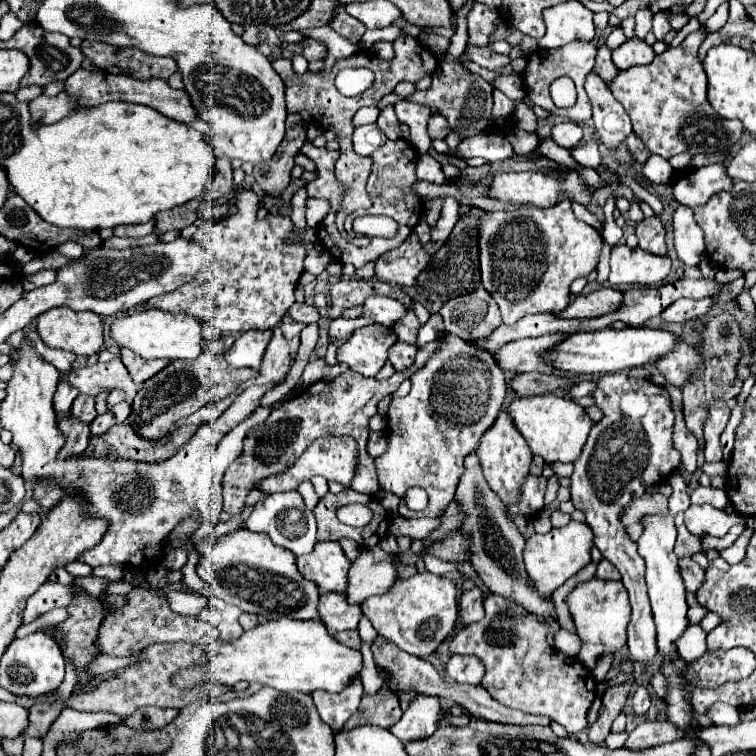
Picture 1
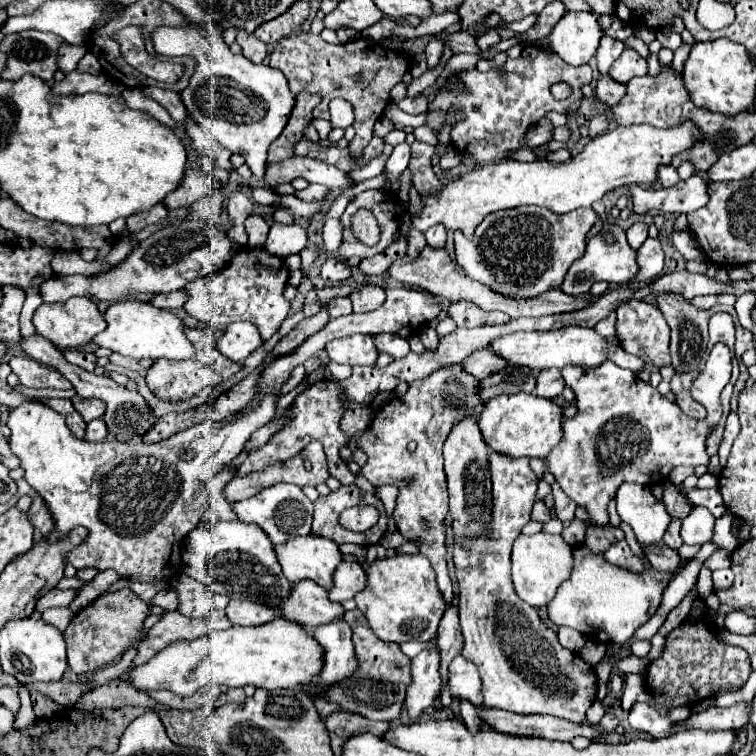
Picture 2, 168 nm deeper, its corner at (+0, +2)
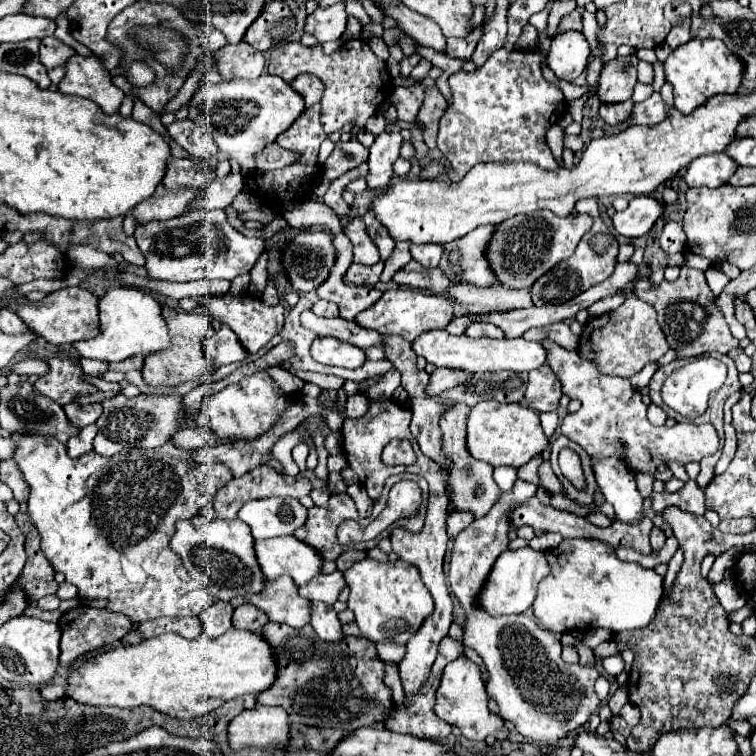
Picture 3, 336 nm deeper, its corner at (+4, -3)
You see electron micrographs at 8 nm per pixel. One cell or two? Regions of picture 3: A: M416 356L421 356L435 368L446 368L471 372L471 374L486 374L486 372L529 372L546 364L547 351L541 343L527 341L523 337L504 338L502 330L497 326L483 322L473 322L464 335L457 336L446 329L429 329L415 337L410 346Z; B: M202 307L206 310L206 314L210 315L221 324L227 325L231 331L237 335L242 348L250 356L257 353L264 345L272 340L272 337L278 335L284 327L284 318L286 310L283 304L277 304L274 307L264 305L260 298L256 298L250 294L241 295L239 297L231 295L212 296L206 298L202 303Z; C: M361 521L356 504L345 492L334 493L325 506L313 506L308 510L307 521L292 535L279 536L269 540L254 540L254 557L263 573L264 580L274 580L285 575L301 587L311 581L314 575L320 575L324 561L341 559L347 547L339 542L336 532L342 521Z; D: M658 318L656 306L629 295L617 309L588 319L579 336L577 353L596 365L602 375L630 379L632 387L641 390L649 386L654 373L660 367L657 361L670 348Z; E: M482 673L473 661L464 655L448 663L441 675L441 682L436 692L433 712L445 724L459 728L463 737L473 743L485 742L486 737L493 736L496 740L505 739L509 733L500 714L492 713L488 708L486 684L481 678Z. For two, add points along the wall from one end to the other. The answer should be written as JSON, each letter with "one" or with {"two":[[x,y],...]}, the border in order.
{"A":{"two":[[464,335],[484,336],[503,338]]},"B":"one","C":{"two":[[292,535],[312,547],[322,560]]},"D":{"two":[[656,362],[647,362],[630,378]]},"E":"one"}

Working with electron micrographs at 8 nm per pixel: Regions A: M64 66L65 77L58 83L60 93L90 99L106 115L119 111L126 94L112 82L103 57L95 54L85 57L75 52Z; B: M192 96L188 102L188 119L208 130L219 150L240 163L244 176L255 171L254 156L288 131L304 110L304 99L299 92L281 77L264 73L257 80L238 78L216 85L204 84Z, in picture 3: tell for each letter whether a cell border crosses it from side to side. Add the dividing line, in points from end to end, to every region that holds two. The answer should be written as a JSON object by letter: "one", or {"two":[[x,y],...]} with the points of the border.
{"A":"one","B":"one"}

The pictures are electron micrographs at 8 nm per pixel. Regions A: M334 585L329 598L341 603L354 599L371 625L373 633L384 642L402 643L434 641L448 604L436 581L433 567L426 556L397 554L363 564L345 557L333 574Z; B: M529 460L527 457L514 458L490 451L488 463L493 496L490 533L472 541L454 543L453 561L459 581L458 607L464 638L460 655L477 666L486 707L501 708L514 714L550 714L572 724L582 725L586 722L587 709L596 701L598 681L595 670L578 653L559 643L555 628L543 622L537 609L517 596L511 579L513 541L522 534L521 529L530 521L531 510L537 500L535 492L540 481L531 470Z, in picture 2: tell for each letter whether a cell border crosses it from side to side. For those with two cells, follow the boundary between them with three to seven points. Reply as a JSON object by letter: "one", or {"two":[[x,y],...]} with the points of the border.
{"A":{"two":[[365,564],[365,586],[353,598]]},"B":"one"}

